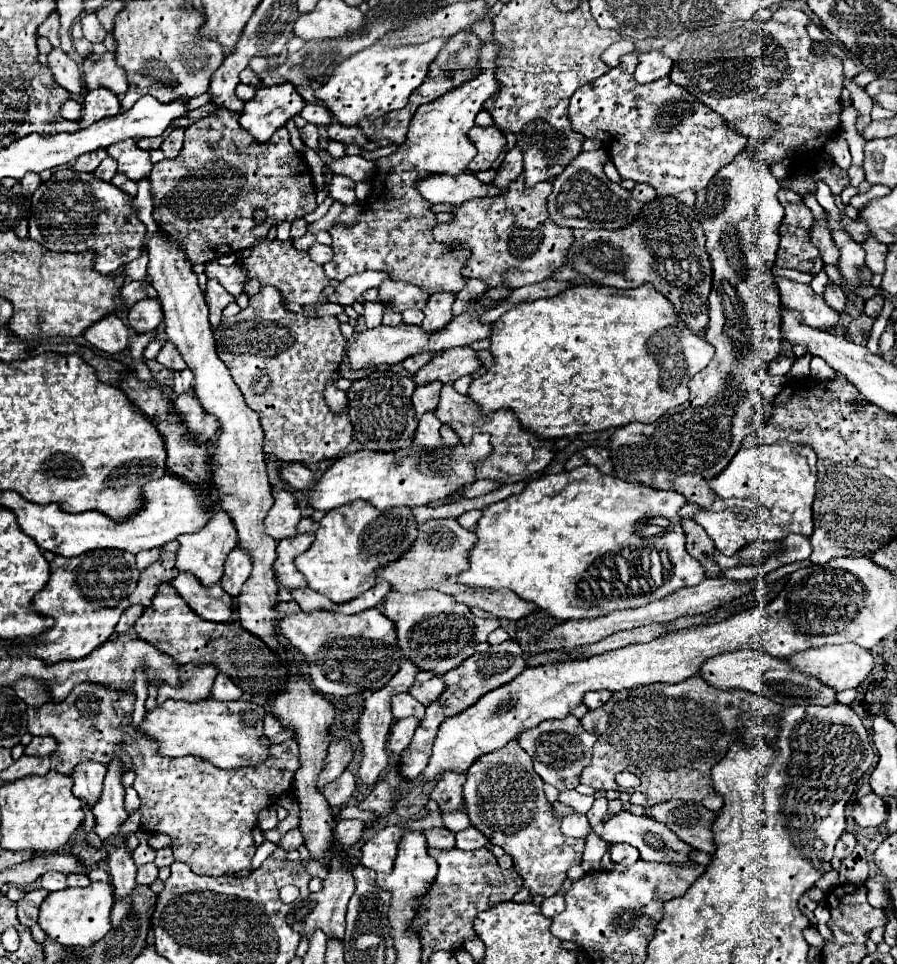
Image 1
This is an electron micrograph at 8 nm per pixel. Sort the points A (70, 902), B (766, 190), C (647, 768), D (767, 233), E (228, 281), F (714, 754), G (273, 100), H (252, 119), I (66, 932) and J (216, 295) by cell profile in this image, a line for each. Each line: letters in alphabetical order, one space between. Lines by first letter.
A I
B D
C F
E
G H
J

